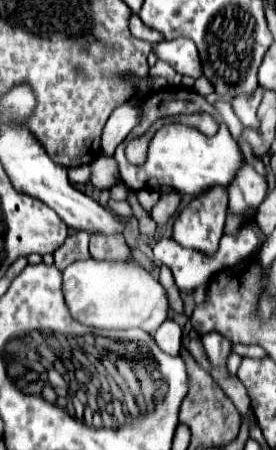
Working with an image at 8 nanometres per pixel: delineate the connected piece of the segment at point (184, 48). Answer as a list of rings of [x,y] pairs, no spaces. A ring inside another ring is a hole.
[[[172,39],[172,41],[162,41],[154,47],[158,59],[170,63],[180,75],[188,75],[192,79],[198,79],[202,75],[202,65],[200,57],[196,51],[196,45],[192,39]]]

